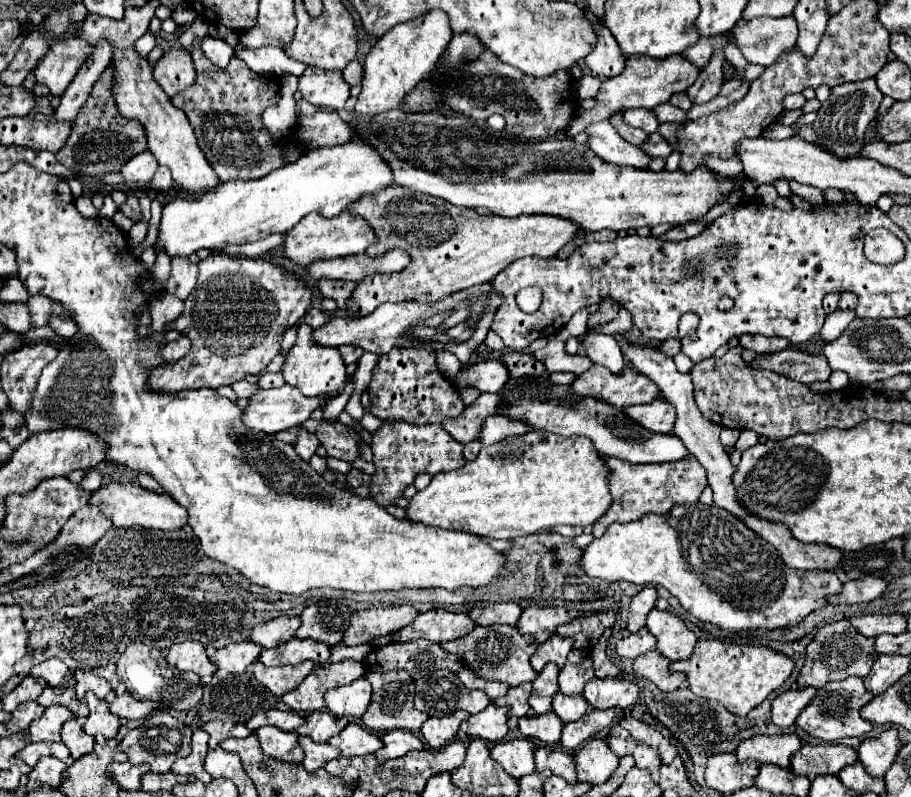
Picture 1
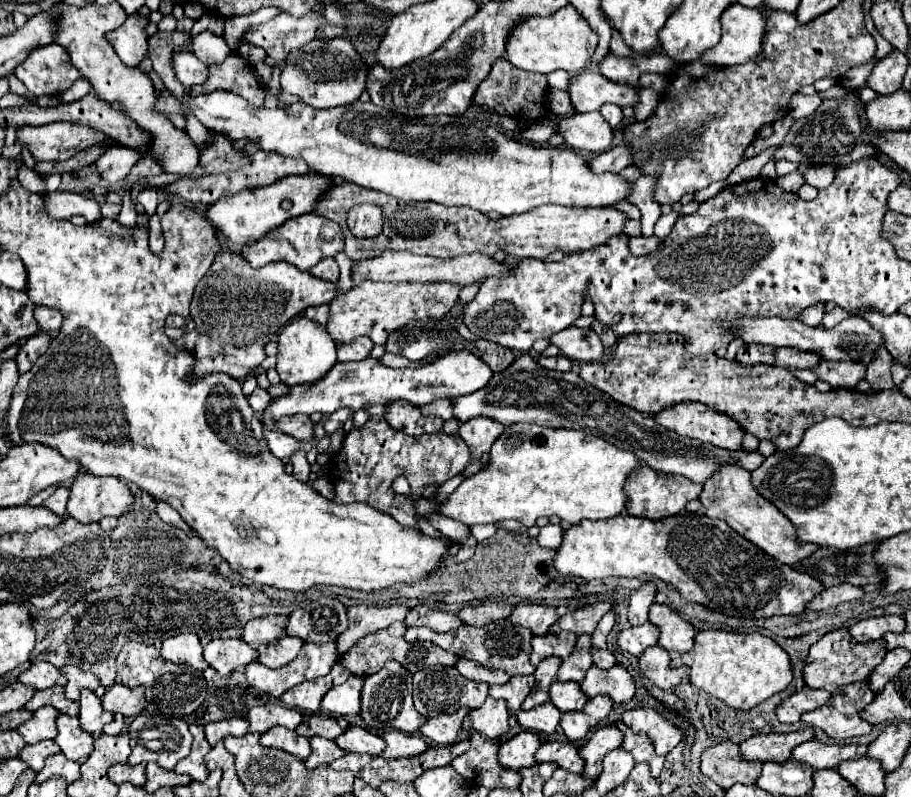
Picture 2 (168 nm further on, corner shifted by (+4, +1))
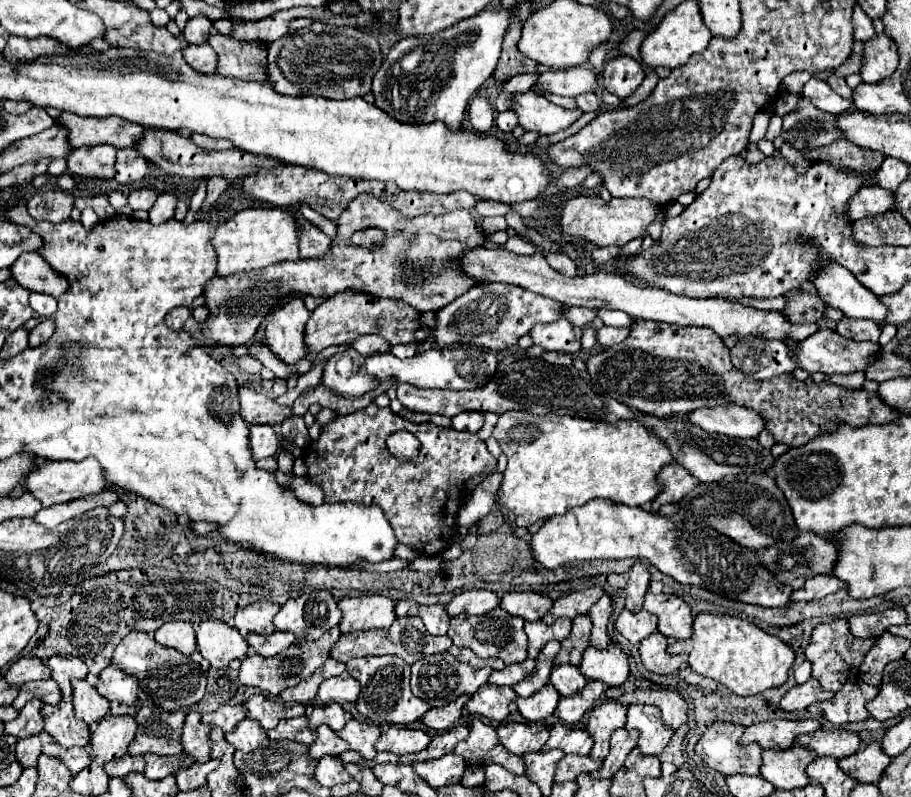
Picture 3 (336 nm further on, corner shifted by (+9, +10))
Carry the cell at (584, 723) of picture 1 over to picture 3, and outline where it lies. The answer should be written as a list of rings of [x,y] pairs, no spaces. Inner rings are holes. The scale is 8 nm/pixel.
[[[600,680],[586,682],[584,690],[578,692],[576,696],[560,698],[560,702],[558,702],[558,718],[564,724],[578,724],[584,718],[584,714],[596,704],[596,700],[602,698],[604,690],[606,690],[606,686]]]

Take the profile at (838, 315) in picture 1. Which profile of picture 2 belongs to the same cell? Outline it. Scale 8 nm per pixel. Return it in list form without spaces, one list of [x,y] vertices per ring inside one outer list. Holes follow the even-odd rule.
[[[835,307],[833,311],[829,311],[825,317],[823,317],[823,327],[825,329],[831,329],[831,327],[835,327],[837,323],[841,323],[845,317],[849,317],[851,313],[849,311],[845,311],[845,309],[841,309],[841,307]]]

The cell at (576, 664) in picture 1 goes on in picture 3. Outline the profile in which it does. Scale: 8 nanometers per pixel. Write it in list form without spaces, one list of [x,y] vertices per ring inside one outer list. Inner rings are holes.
[[[586,614],[576,616],[572,620],[572,632],[570,636],[562,642],[562,648],[556,656],[556,664],[570,664],[570,666],[578,666],[582,660],[582,652],[588,648],[588,640],[590,640],[590,628],[592,622]]]

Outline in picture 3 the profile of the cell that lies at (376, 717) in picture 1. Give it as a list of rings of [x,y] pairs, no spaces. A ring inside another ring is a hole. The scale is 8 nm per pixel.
[[[364,656],[350,660],[346,670],[360,682],[360,696],[356,700],[358,712],[374,724],[412,724],[420,720],[430,708],[428,702],[418,700],[410,692],[410,664],[398,656]]]

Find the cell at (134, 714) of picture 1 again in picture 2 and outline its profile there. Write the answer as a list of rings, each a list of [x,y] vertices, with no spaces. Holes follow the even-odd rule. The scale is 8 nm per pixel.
[[[121,683],[111,685],[103,695],[103,707],[111,713],[121,713],[125,717],[137,717],[145,709],[143,689],[129,689]]]

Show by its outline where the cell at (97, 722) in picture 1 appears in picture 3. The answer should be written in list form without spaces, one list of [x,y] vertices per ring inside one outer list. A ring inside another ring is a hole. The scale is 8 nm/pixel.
[[[76,680],[74,684],[74,710],[80,720],[86,724],[94,724],[102,720],[110,708],[110,702],[102,698],[94,686],[90,686],[86,680]]]

